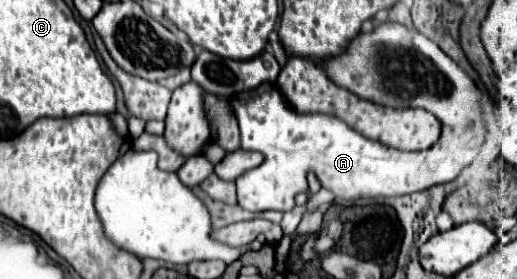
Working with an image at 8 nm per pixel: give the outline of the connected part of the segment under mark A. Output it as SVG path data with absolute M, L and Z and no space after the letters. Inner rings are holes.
M384 22L384 24L380 24L380 26L376 26L372 32L360 32L356 38L352 38L350 40L350 44L346 46L346 50L340 54L340 56L330 56L330 58L322 58L320 60L320 66L324 68L324 72L328 74L328 78L330 80L334 80L334 84L338 84L338 86L342 86L342 88L346 88L346 90L350 90L350 92L354 92L356 96L360 96L360 98L366 98L366 100L370 100L370 102L374 102L374 104L408 104L410 108L424 108L424 110L428 110L430 114L434 114L438 120L440 120L440 124L442 124L442 134L440 134L440 138L438 138L438 142L434 144L434 146L430 146L428 150L420 150L420 152L404 152L404 150L394 150L394 148L390 148L390 146L386 146L386 144L382 144L382 142L378 142L378 140L370 140L370 138L366 138L366 136L362 136L360 132L356 132L356 130L352 130L348 124L344 124L344 122L340 122L338 118L330 118L330 116L324 116L324 114L298 114L296 110L292 110L290 108L290 104L286 102L286 98L282 96L282 92L280 92L280 88L276 86L276 84L270 84L270 82L266 82L266 84L262 84L262 94L258 94L258 90L248 90L248 92L242 92L242 94L236 94L236 98L232 98L230 100L230 108L232 108L232 112L234 112L234 116L236 116L236 120L238 120L238 126L240 126L240 138L242 138L242 148L244 150L258 150L258 152L262 152L264 156L266 156L266 160L258 166L258 168L254 168L254 170L248 170L248 172L244 172L242 176L238 176L236 178L236 190L238 190L238 206L242 206L244 210L250 210L250 212L262 212L262 210L280 210L280 212L288 212L288 210L292 210L294 208L294 196L296 194L300 194L300 192L306 192L306 174L308 172L314 172L316 174L316 178L320 180L320 184L322 184L322 188L326 188L326 190L330 190L330 192L334 192L334 204L338 202L342 203L342 206L352 206L352 205L387 205L388 204L374 204L374 200L378 200L378 198L400 198L400 196L404 196L404 194L412 194L412 192L420 192L420 190L426 190L426 188L432 188L432 186L436 186L436 184L444 184L444 182L452 182L452 180L456 180L458 178L458 174L476 158L476 154L480 152L480 148L482 148L482 144L484 144L484 140L486 140L486 134L488 134L488 130L486 130L486 126L484 126L484 118L482 118L482 108L480 108L480 100L482 100L482 94L480 94L480 90L478 90L478 86L476 86L476 82L450 58L450 56L446 56L442 50L440 50L440 46L438 44L434 44L430 38L426 38L424 34L420 34L420 32L414 32L414 30L410 30L410 28L406 28L406 26L402 26L402 24L398 24L398 22ZM386 70L410 70L412 72L412 76L408 78L408 84L402 84L404 88L400 88L400 92L396 92L394 88L392 88L392 80L388 80L386 76L384 76L384 72Z

